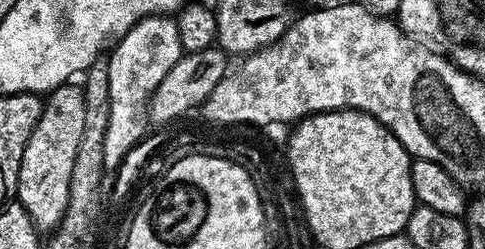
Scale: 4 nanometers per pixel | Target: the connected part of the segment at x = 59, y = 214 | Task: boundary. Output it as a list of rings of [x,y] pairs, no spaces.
[[[73,82],[63,83],[45,96],[42,112],[36,121],[36,129],[32,129],[32,137],[28,137],[24,157],[20,161],[16,199],[22,204],[22,208],[34,222],[34,226],[42,233],[53,232],[64,217],[64,209],[68,205],[69,182],[72,181],[72,165],[76,162],[76,151],[80,149],[80,137],[84,137],[83,88],[74,86]]]

